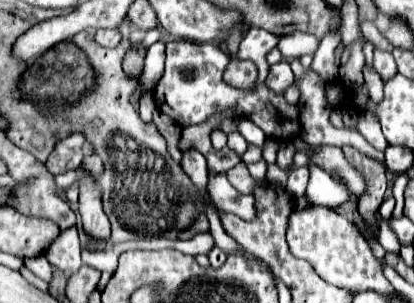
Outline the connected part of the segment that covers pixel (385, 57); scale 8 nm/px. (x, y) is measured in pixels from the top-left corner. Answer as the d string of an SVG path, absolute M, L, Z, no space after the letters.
M374 49L374 69L382 79L390 79L390 75L396 75L396 63L392 53Z

